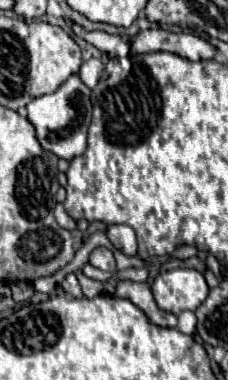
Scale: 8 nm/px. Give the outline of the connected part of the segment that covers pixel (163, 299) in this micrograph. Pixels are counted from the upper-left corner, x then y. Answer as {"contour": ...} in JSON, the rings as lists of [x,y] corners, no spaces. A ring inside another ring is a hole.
{"contour":[[[172,269],[172,271],[164,271],[160,273],[154,283],[152,283],[152,293],[154,293],[154,299],[158,303],[160,309],[168,311],[168,313],[174,313],[174,315],[180,315],[180,311],[194,311],[198,309],[204,299],[208,297],[208,283],[204,279],[204,275],[196,269]]]}

